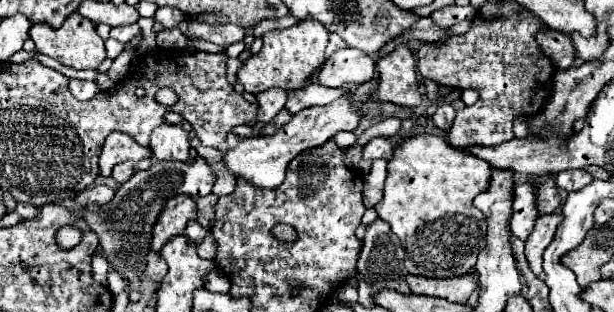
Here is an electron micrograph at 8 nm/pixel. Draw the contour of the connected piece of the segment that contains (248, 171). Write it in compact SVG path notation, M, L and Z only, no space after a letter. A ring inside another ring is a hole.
M338 99L338 101L324 105L324 107L308 107L308 109L302 109L300 113L296 113L290 123L282 125L282 129L278 129L278 133L274 133L270 137L242 139L234 149L224 153L222 165L234 177L244 177L254 187L276 189L284 181L286 165L300 151L326 143L338 131L354 131L358 127L358 121L360 121L360 113L346 99Z

